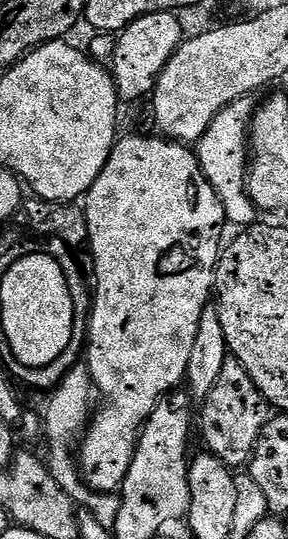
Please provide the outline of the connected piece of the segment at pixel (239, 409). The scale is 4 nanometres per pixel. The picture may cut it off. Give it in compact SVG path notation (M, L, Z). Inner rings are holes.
M227 356L224 368L220 368L220 380L216 380L212 392L206 394L201 406L205 449L228 467L245 467L254 456L260 432L264 432L264 424L268 424L272 416L272 407L238 358Z

